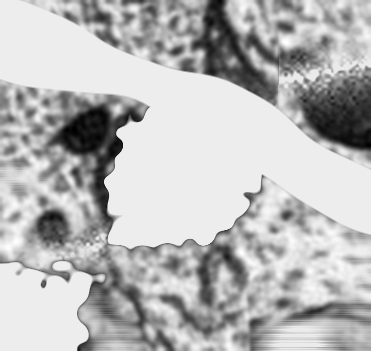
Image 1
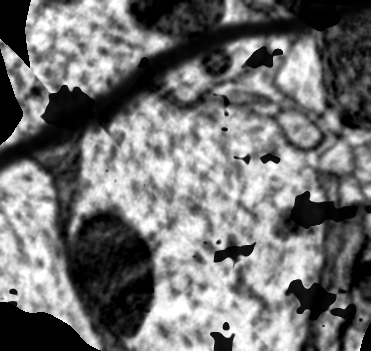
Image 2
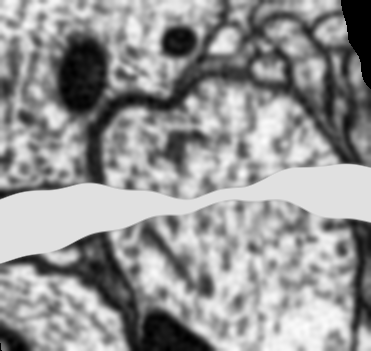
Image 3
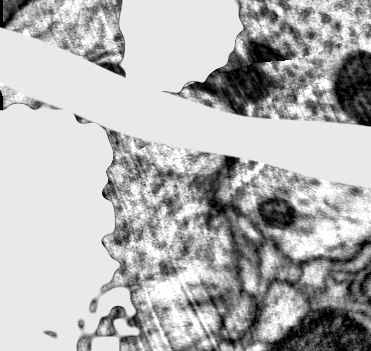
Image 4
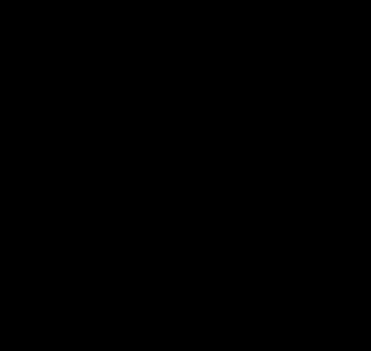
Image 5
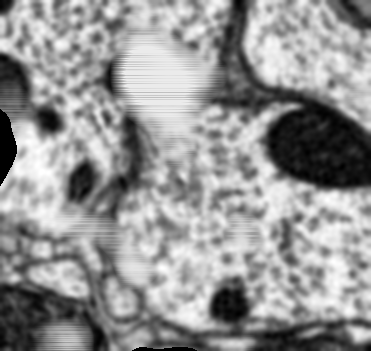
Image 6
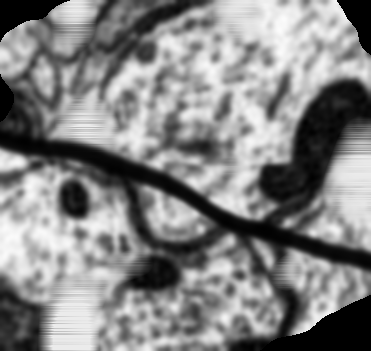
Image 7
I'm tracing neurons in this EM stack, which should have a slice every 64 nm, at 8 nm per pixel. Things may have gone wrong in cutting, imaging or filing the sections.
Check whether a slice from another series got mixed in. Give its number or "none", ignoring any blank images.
none

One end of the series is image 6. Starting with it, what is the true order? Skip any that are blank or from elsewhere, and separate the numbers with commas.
6, 2, 4, 1, 7, 3

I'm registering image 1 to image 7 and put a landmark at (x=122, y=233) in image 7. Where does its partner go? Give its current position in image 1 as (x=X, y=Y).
(x=81, y=187)

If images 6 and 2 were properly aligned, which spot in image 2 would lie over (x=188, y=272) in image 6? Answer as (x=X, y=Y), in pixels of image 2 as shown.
(x=266, y=183)

